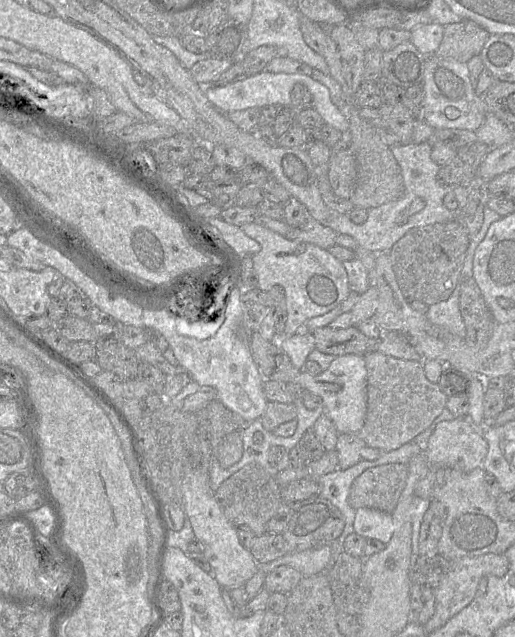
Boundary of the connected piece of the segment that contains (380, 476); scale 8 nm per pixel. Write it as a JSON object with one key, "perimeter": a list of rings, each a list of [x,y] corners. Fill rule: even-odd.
{"perimeter":[[[391,463],[366,469],[353,482],[348,502],[352,508],[371,508],[391,514],[406,486],[408,467]]]}

